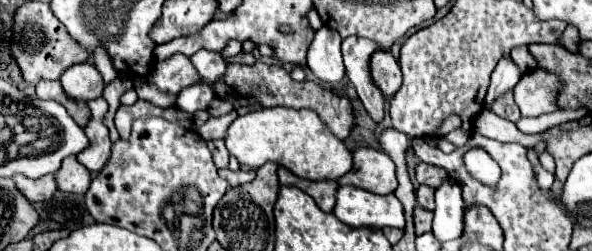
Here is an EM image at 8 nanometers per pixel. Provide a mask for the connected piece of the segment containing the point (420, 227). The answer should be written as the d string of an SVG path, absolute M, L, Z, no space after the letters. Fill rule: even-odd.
M415 205L413 217L415 217L415 233L417 235L423 235L423 233L431 231L431 221L433 221L433 213L431 211L425 211L423 207Z

